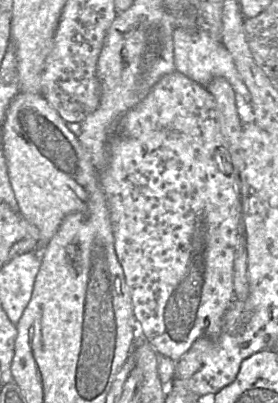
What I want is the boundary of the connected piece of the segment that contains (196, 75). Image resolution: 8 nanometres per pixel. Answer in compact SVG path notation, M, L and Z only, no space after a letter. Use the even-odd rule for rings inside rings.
M176 28L173 35L173 42L176 71L184 74L190 80L204 87L207 87L215 78L224 78L230 83L235 92L238 113L242 122L255 122L250 92L243 82L230 52L221 40L212 38L205 29L189 30L185 28Z

